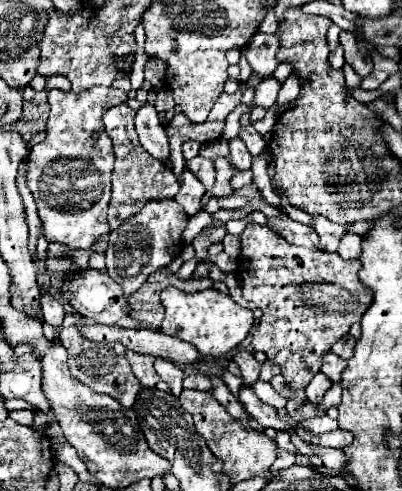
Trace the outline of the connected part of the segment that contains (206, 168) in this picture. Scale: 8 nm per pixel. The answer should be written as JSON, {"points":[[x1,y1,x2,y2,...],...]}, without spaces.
{"points":[[195,156,193,160,187,162,189,170,199,178,199,181,204,184,208,190,215,182,215,168,213,168,213,160,203,158,203,156]]}

